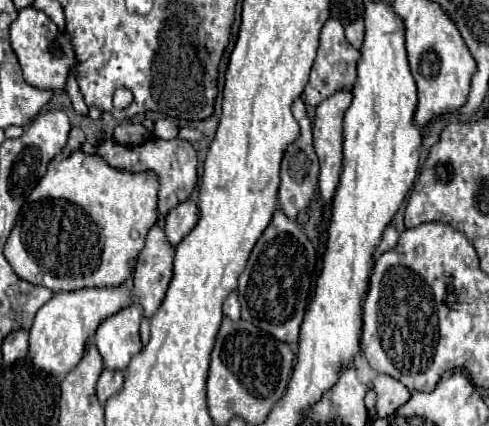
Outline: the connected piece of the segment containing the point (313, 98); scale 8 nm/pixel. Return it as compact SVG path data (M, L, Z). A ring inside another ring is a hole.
M328 20L320 32L320 46L318 46L318 56L314 60L312 66L312 74L310 74L310 82L304 88L302 100L316 108L320 102L324 102L328 96L340 92L340 90L350 90L356 82L356 60L360 58L360 52L356 48L352 48L352 44L348 44L348 40L344 38L344 26L338 20Z

